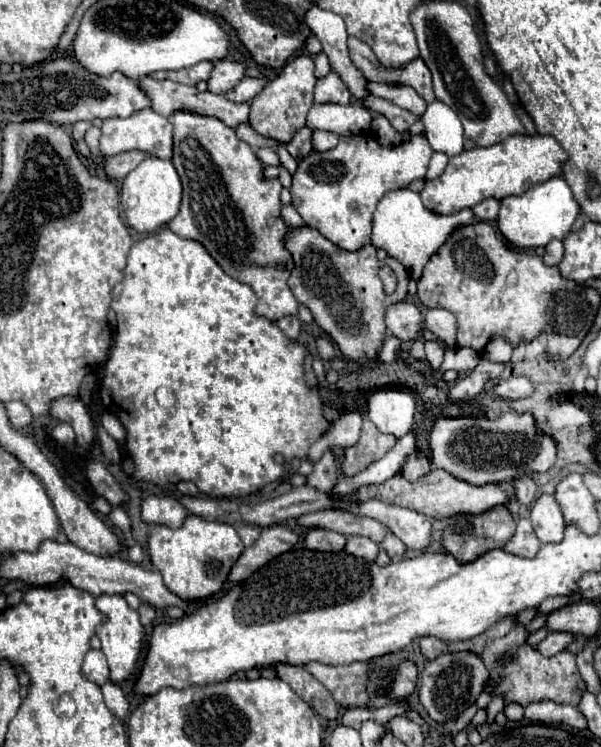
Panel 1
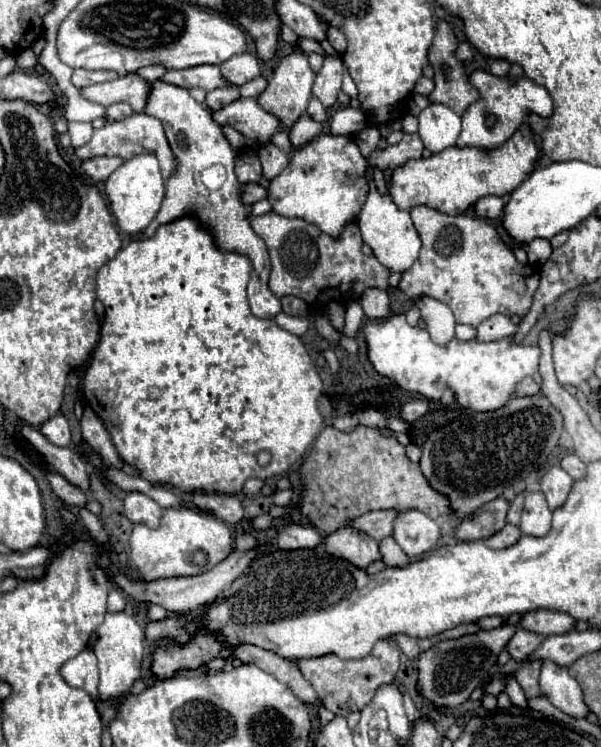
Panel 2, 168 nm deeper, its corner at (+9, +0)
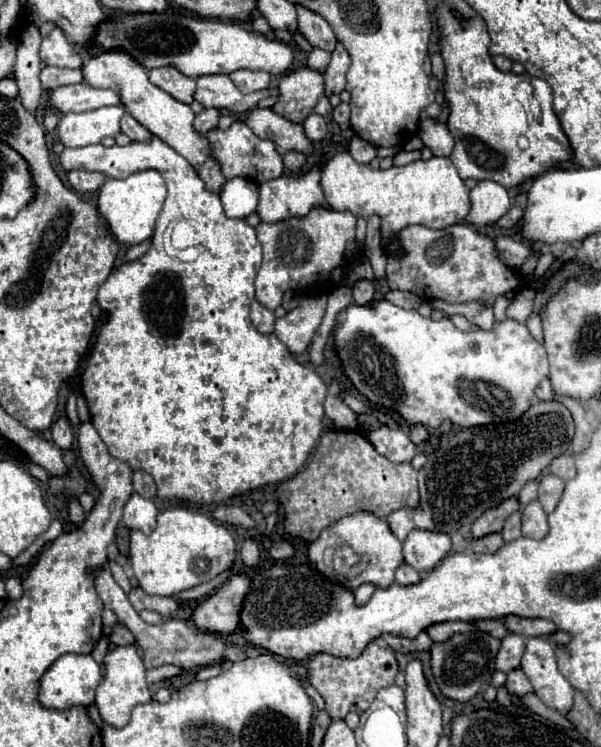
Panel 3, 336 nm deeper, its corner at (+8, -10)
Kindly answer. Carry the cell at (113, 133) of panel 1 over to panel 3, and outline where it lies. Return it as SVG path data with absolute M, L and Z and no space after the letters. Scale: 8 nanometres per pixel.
M153 136L151 142L133 142L129 146L105 148L101 144L95 144L95 146L85 146L85 148L65 148L61 152L59 160L65 170L89 170L89 172L105 174L107 178L127 178L133 172L153 168L165 178L165 184L169 190L163 212L157 220L149 250L139 260L125 262L117 270L113 270L109 274L109 278L101 284L99 294L97 294L99 306L101 306L101 310L105 310L109 320L101 326L101 330L97 334L95 346L87 358L87 366L81 376L81 384L83 384L83 396L85 396L89 412L91 412L91 424L95 426L101 440L109 448L109 454L117 460L129 462L129 466L133 470L145 470L147 474L151 474L157 482L159 498L181 498L187 502L197 502L197 504L223 502L223 500L239 496L247 490L253 490L253 488L259 488L265 484L277 484L277 482L283 482L283 480L291 478L293 474L297 474L297 470L305 464L305 460L313 452L313 448L323 432L321 420L325 416L323 402L327 396L327 386L311 368L293 360L291 352L287 350L287 346L283 342L277 340L277 336L259 334L251 324L249 306L255 300L253 280L261 266L261 244L257 242L255 230L249 224L245 224L245 220L227 218L223 212L219 194L207 190L205 182L199 178L199 174L193 170L193 166L181 154L177 154L171 146L167 146L163 140L159 140L157 136Z

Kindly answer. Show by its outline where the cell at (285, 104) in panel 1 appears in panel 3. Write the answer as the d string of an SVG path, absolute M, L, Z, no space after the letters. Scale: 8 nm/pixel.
M299 68L283 76L279 84L279 102L273 110L291 122L303 122L323 94L323 74Z

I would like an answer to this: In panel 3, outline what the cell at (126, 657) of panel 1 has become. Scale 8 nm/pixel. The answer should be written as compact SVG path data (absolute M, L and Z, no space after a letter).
M117 646L105 656L105 664L107 664L107 674L97 688L95 704L99 708L103 722L107 722L113 728L123 728L129 724L131 710L137 704L145 704L153 700L147 688L147 680L145 680L145 666L143 666L141 656L137 654L137 646Z

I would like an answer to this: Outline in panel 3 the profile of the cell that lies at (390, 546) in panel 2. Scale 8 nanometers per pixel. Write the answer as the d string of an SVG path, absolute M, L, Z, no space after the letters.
M401 564L401 566L397 568L395 580L397 580L397 584L401 584L401 586L411 586L411 584L417 584L417 582L421 580L421 574L419 574L415 568L411 568L409 564Z

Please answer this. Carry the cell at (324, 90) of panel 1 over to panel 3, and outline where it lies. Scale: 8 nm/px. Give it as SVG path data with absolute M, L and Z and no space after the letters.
M337 42L337 48L333 50L333 58L325 70L325 96L331 94L341 94L341 90L345 88L345 74L351 66L351 58L349 52L345 50L345 46L341 42Z

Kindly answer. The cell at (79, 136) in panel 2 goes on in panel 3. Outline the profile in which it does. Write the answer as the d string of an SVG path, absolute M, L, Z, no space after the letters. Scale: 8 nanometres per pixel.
M103 106L79 114L63 114L57 124L57 134L67 148L99 144L105 136L119 134L119 120L123 114L123 106Z

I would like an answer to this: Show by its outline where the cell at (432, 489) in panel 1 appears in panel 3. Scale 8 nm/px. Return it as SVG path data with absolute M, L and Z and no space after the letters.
M331 430L325 432L309 460L309 464L295 474L293 478L281 482L277 486L277 498L285 508L285 530L291 536L299 536L305 542L315 542L319 532L325 530L331 522L341 516L353 514L357 510L371 510L379 516L387 518L391 512L399 508L415 508L419 504L417 494L417 470L411 464L393 464L385 456L377 454L373 444L357 430Z

